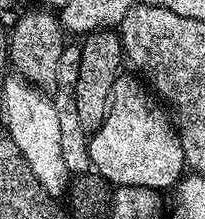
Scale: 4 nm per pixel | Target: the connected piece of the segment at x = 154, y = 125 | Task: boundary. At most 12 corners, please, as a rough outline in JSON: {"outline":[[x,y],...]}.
{"outline":[[123,74],[90,133],[111,186],[174,189],[179,133],[148,85]]}

